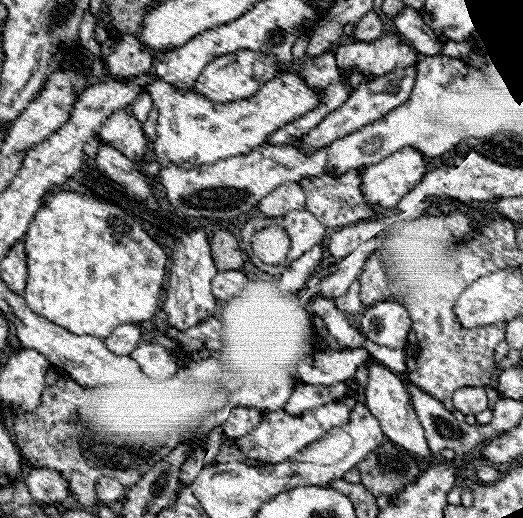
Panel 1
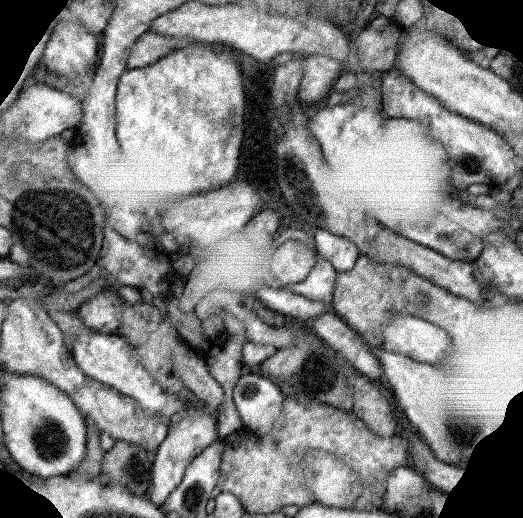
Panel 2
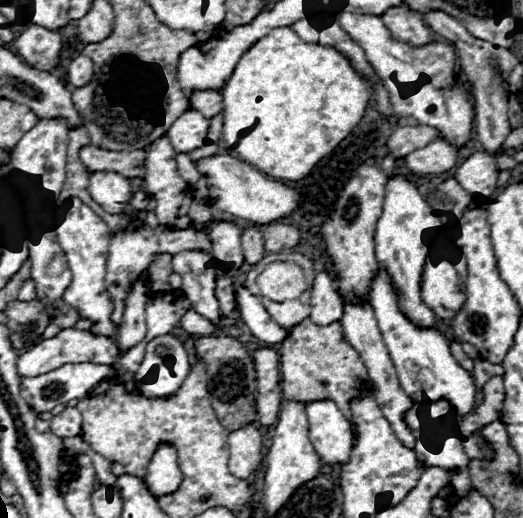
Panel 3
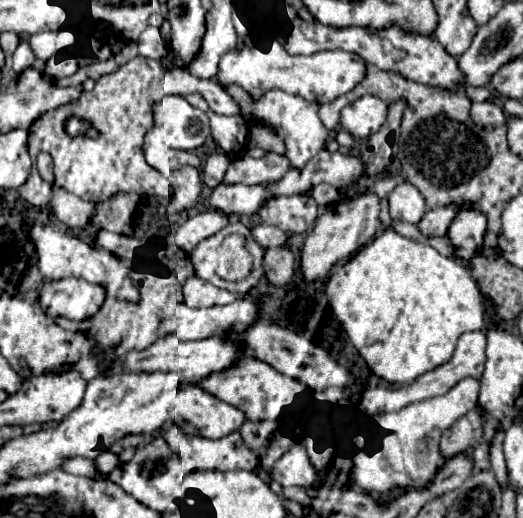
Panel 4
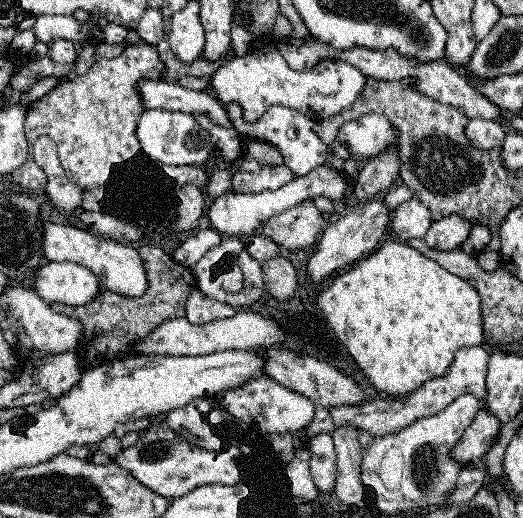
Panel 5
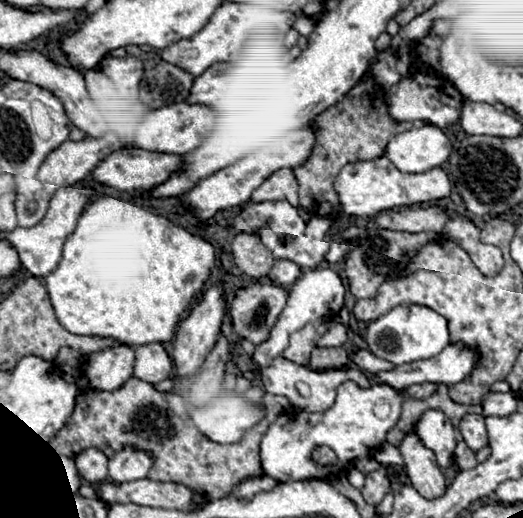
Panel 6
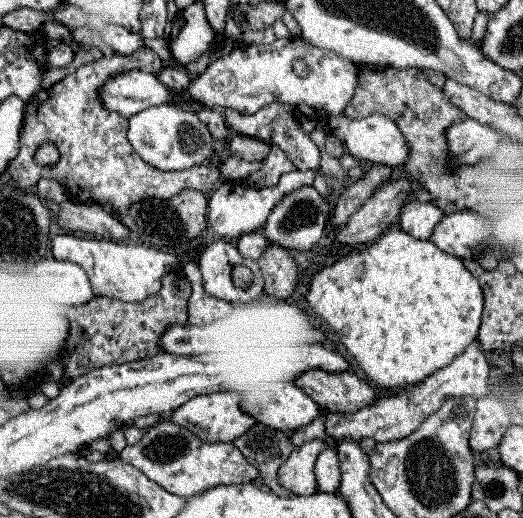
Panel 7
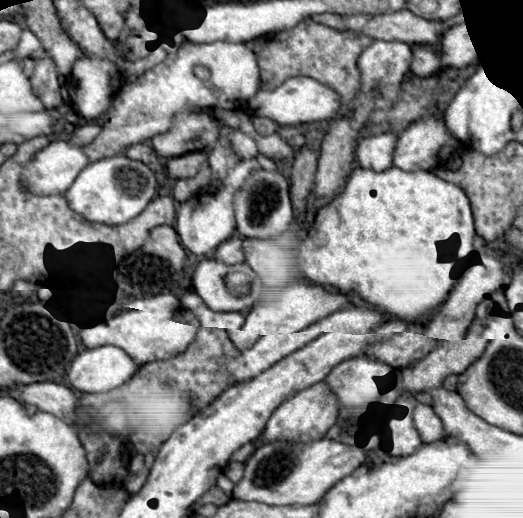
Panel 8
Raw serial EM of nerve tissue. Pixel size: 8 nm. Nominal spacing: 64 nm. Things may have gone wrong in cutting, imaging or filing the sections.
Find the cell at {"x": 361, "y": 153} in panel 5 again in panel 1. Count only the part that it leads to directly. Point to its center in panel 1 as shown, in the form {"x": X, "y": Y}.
{"x": 236, "y": 422}

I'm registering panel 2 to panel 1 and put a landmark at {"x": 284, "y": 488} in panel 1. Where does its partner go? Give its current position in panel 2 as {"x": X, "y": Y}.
{"x": 61, "y": 389}

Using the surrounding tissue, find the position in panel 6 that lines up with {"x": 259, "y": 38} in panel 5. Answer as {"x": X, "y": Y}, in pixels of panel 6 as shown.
{"x": 370, "y": 462}

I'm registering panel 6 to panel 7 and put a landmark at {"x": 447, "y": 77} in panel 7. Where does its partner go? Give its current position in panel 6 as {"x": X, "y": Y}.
{"x": 183, "y": 506}

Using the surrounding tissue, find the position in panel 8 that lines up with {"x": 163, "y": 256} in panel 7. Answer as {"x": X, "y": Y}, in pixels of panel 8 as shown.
{"x": 159, "y": 299}

